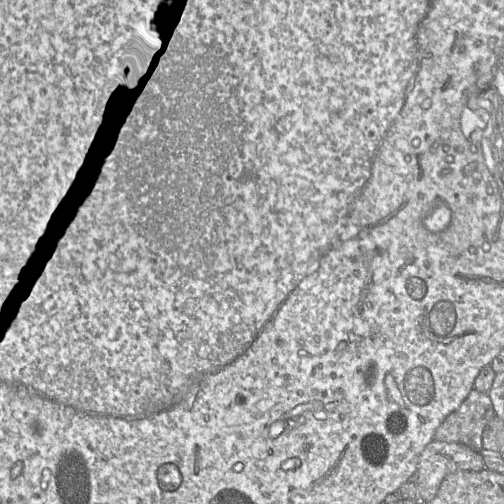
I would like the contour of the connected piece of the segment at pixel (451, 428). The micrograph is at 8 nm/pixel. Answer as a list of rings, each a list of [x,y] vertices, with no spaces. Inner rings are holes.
[[[472,389],[462,404],[436,429],[434,439],[464,444],[481,452],[483,431],[495,415],[488,393]]]

